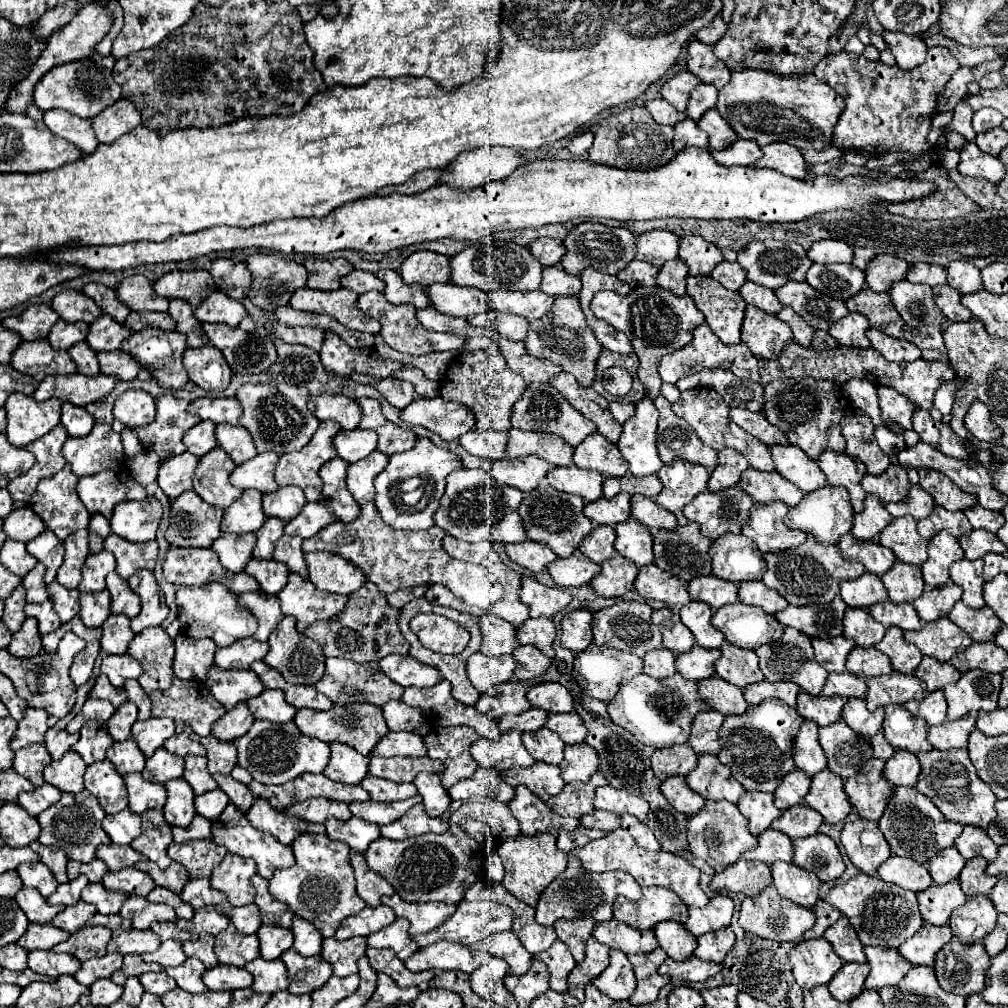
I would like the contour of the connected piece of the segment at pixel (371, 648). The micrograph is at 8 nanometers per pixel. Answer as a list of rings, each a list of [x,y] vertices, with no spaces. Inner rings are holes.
[[[366,581],[358,591],[348,595],[346,607],[328,621],[316,621],[308,627],[306,635],[318,641],[326,657],[344,657],[356,663],[380,661],[386,655],[408,655],[408,641],[398,629],[398,611],[386,603],[386,597],[376,585]]]

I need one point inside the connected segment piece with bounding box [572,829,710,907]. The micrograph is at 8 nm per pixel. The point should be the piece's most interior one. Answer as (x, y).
(617, 850)

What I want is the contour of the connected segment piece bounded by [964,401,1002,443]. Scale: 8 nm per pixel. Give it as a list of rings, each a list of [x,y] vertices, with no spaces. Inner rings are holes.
[[[974,401],[972,403],[972,407],[970,407],[970,411],[968,411],[966,419],[964,419],[964,425],[980,441],[990,441],[992,443],[992,441],[1000,439],[1000,435],[1002,435],[998,425],[994,425],[990,421],[988,407],[982,401]]]

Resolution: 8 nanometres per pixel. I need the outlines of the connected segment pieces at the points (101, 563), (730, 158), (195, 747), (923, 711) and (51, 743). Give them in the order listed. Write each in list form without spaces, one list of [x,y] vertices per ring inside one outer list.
[[[100,551],[96,555],[88,555],[84,567],[82,567],[82,585],[80,593],[98,593],[106,587],[104,579],[108,573],[116,569],[116,559],[110,551]]]
[[[738,139],[736,143],[732,143],[732,147],[724,149],[724,151],[712,151],[712,157],[720,163],[720,165],[754,165],[760,157],[762,157],[762,149],[758,143],[754,141],[746,141],[746,139]]]
[[[186,725],[186,729],[170,739],[164,741],[164,747],[170,751],[170,753],[176,753],[180,757],[186,757],[186,755],[204,755],[204,747],[196,741],[190,739],[190,733],[192,729]]]
[[[942,691],[928,693],[920,701],[908,701],[906,703],[906,709],[912,715],[916,715],[916,717],[926,719],[926,723],[930,727],[932,725],[940,725],[940,723],[946,721],[946,699],[944,699],[944,693]]]
[[[48,729],[46,737],[44,737],[44,745],[48,749],[48,753],[52,755],[54,761],[62,759],[62,755],[78,741],[78,733],[70,735],[66,731],[58,731],[58,729]]]

